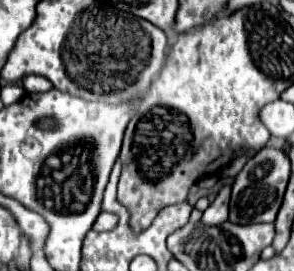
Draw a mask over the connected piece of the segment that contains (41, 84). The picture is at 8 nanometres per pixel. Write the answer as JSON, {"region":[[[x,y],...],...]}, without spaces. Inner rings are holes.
{"region":[[[27,75],[27,77],[23,77],[23,89],[29,91],[29,93],[33,93],[33,91],[47,91],[51,87],[53,85],[49,83],[49,79],[45,79],[41,75]]]}

